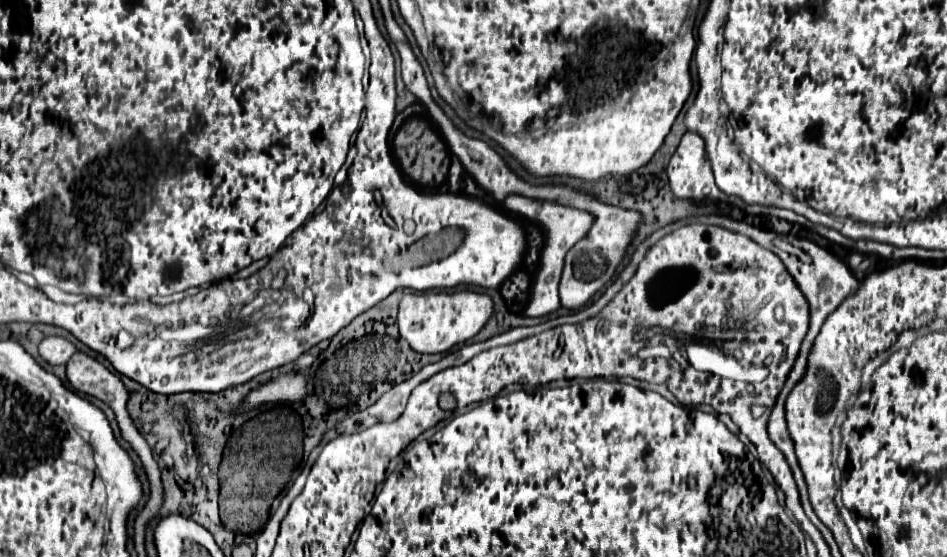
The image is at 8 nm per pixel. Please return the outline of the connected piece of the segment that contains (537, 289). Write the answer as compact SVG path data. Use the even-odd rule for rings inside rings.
M507 196L505 200L505 208L513 214L519 214L519 216L525 216L527 220L531 222L537 222L545 234L545 246L541 250L541 258L539 258L539 270L535 274L535 280L531 284L531 298L527 302L525 309L525 315L531 318L547 316L551 312L555 312L561 304L559 304L559 292L557 292L557 286L559 286L559 278L561 278L561 270L563 270L563 260L565 260L565 254L569 252L569 248L573 244L577 244L585 234L587 230L591 228L593 224L593 216L589 212L583 212L583 210L575 210L575 208L569 208L569 206L559 206L559 204L553 204L553 202L541 202L541 200L527 200L525 196Z

